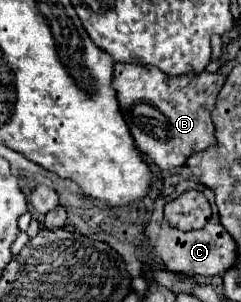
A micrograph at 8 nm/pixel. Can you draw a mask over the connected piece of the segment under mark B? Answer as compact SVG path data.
M115 63L113 71L113 89L135 145L163 171L181 167L193 153L213 145L215 127L209 115L223 81L221 73L203 71L201 75L169 77L157 67L135 63Z

